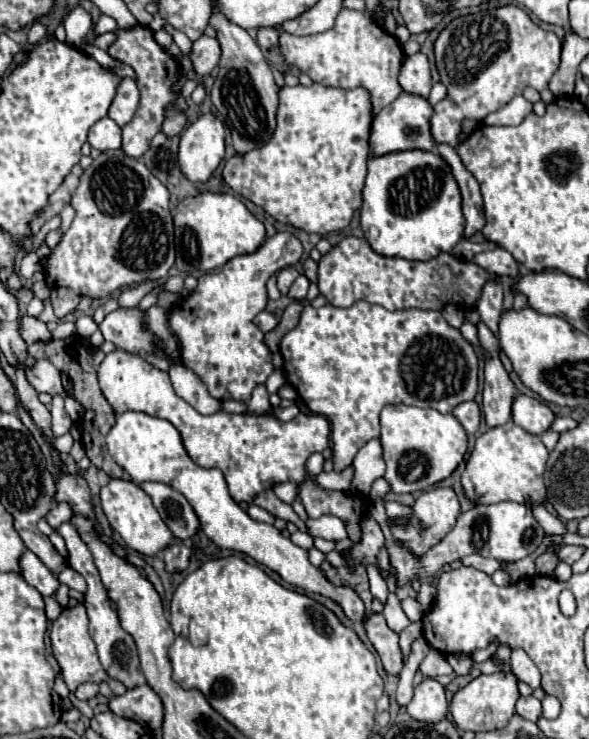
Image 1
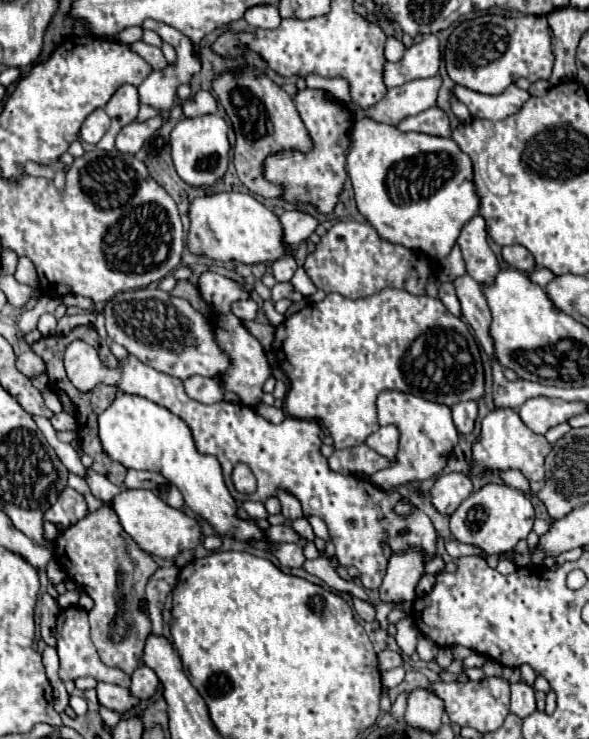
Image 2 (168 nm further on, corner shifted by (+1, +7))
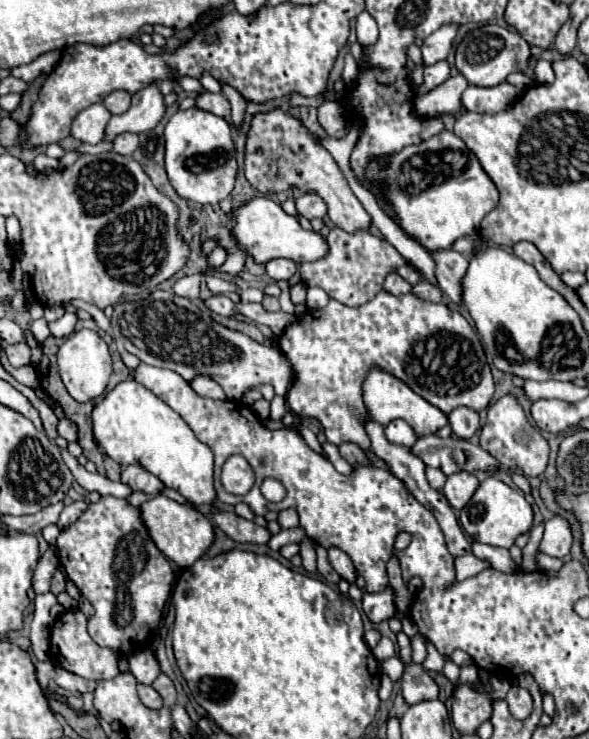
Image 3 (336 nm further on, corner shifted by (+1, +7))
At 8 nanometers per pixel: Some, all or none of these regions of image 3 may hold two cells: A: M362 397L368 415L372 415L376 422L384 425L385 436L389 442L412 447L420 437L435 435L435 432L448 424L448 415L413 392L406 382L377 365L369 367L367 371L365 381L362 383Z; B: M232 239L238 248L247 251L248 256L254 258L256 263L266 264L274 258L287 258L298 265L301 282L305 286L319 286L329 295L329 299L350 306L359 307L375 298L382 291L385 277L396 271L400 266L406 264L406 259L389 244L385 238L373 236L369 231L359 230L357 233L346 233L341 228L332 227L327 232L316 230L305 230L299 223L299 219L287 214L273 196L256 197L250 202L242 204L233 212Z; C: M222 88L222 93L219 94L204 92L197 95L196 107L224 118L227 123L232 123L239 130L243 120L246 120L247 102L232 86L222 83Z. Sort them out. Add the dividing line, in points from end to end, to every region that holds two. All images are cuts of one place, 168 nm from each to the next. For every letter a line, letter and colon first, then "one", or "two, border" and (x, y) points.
A: two, border (384, 425), (396, 418), (403, 419), (420, 436)
B: two, border (325, 232), (328, 251), (318, 259), (305, 261), (298, 265)
C: two, border (222, 93), (229, 103), (232, 122)

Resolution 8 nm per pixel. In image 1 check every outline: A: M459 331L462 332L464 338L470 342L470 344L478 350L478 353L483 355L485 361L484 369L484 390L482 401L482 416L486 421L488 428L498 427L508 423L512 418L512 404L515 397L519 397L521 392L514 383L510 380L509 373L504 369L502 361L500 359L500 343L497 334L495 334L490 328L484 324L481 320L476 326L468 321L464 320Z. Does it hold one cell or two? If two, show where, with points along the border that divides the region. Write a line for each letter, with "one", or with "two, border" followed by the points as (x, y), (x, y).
A: two, border (476, 326), (477, 340), (483, 350), (483, 354)

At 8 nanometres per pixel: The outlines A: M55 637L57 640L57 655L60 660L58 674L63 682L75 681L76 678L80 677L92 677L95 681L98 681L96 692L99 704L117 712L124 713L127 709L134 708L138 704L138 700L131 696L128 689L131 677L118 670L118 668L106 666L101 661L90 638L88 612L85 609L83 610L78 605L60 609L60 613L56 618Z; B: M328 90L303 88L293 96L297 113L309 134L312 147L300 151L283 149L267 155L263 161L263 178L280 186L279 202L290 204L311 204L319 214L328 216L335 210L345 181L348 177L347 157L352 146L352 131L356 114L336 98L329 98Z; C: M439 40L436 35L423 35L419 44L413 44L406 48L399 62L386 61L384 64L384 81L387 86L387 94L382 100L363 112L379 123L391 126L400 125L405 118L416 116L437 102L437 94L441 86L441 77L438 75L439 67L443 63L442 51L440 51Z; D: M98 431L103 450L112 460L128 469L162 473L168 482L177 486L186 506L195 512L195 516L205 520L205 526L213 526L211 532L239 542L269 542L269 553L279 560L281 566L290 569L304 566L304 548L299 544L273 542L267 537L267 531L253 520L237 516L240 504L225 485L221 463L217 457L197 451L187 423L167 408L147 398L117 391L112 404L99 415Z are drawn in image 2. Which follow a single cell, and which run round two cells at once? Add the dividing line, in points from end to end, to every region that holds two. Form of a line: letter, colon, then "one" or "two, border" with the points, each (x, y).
A: two, border (98, 681), (108, 681), (127, 688)
B: one
C: two, border (437, 75), (410, 79), (388, 89)
D: one

